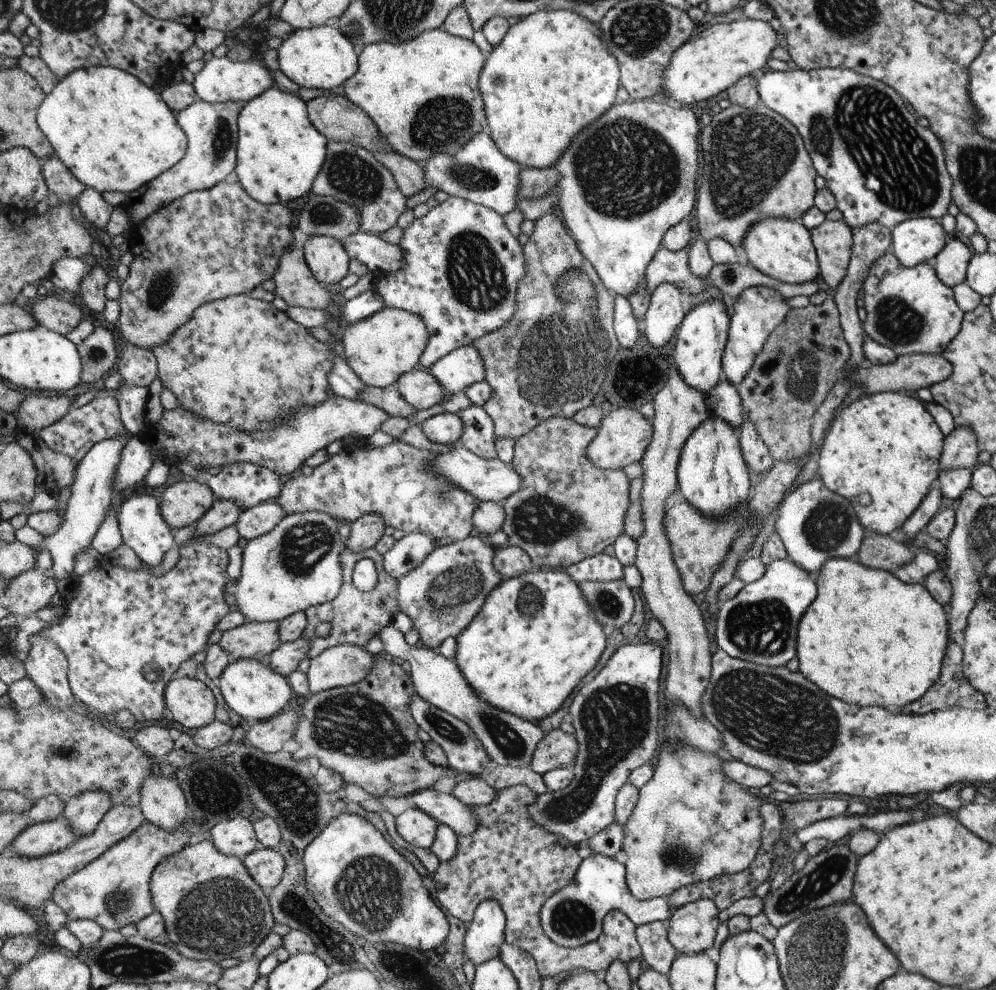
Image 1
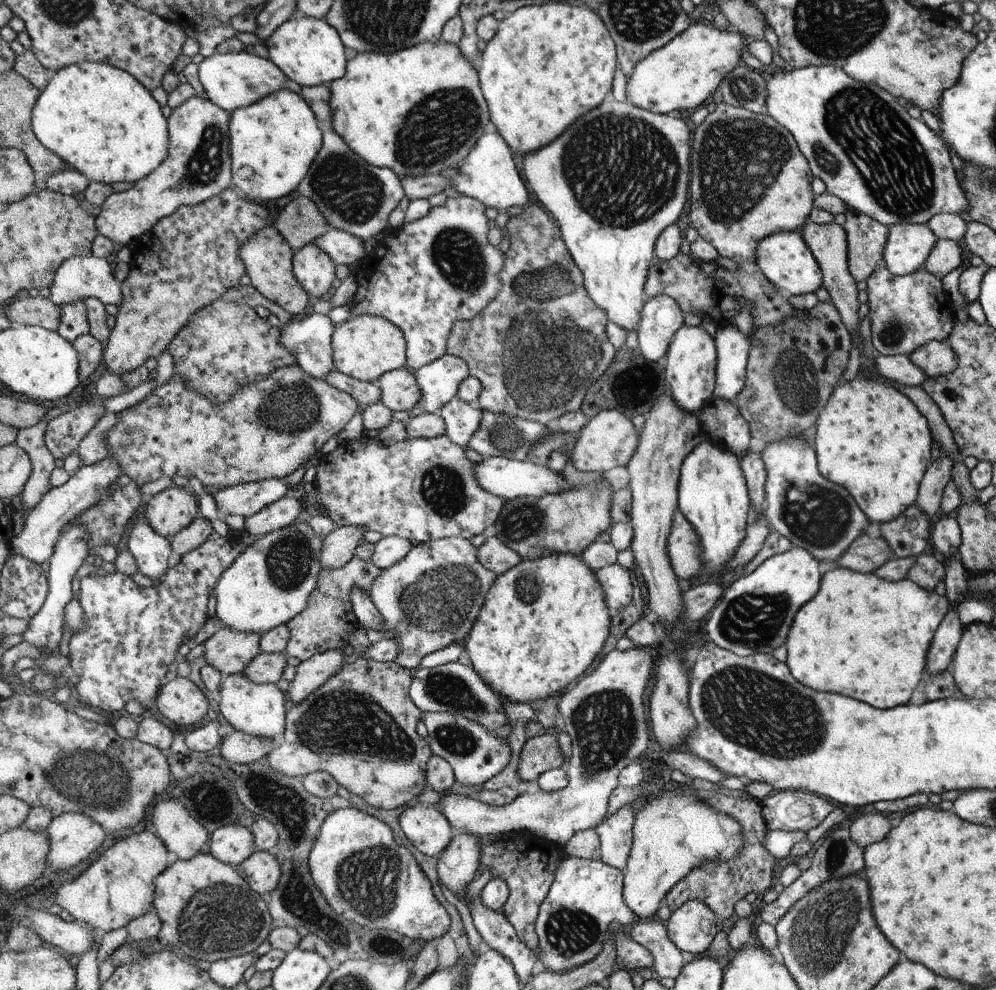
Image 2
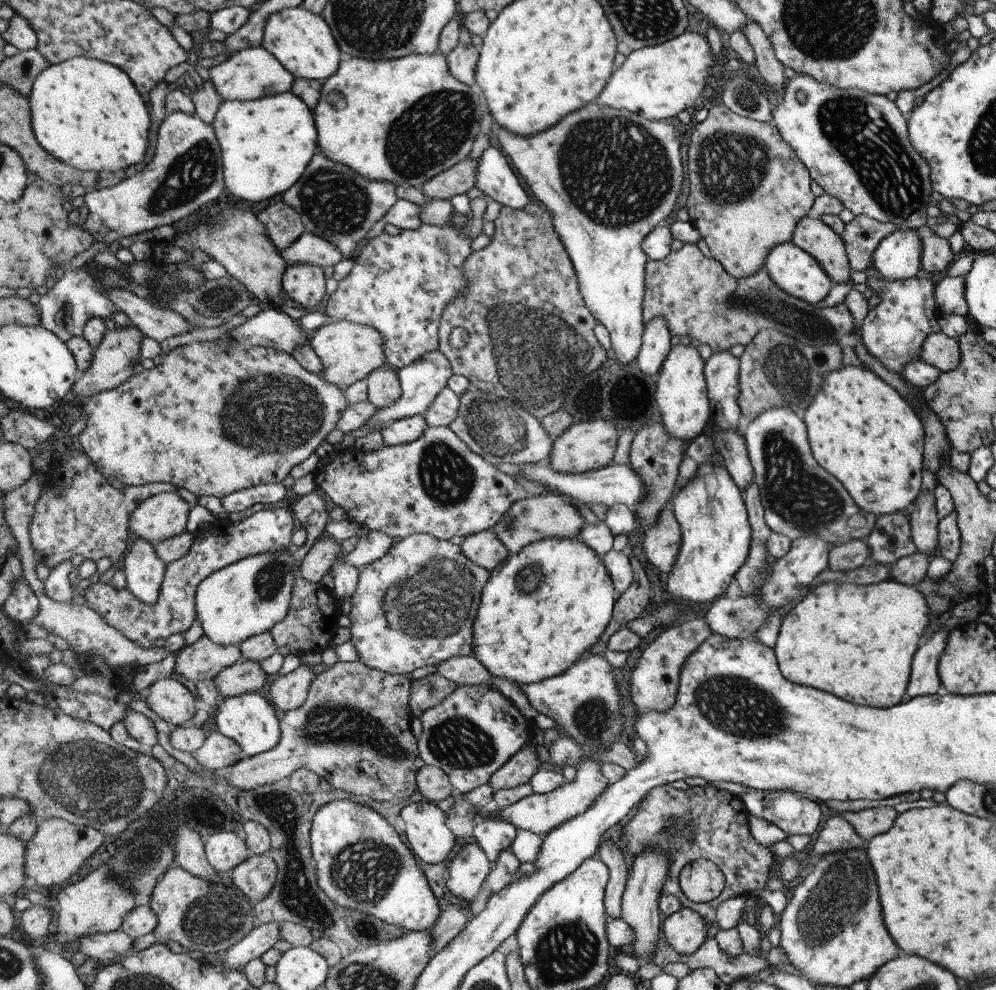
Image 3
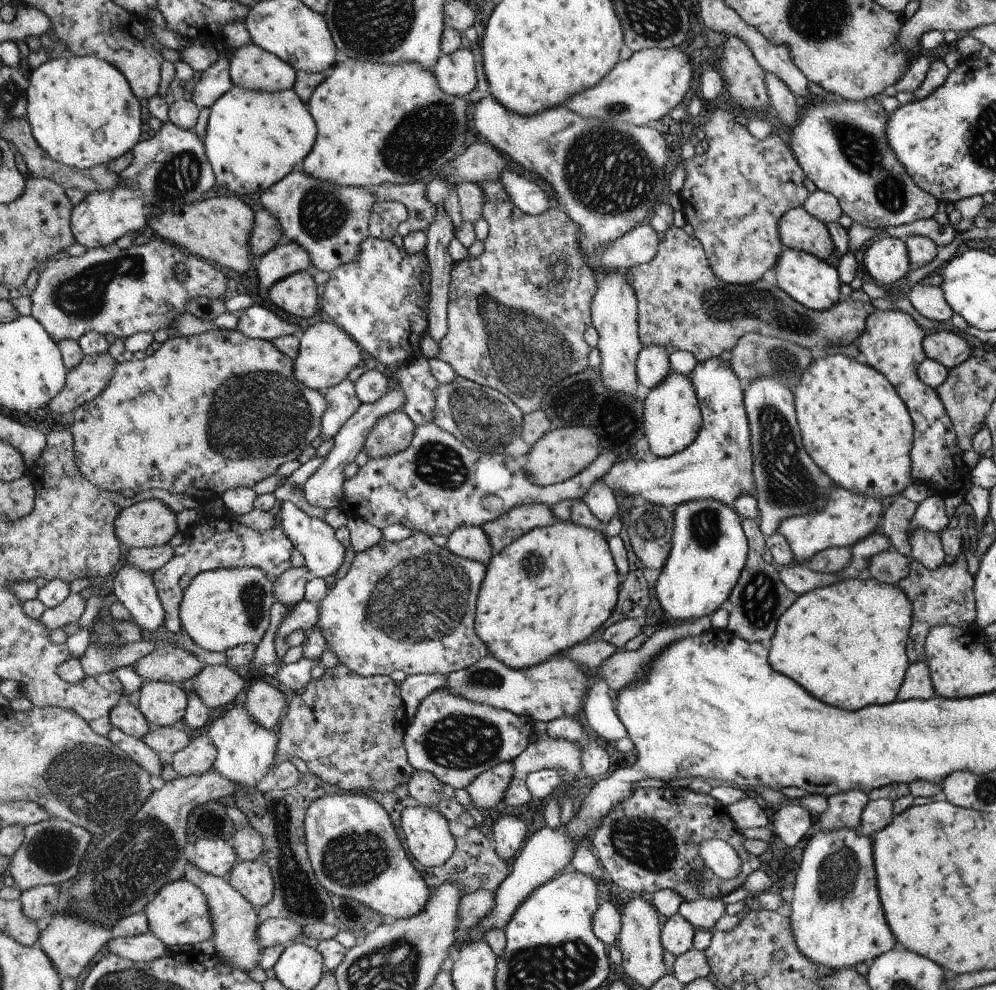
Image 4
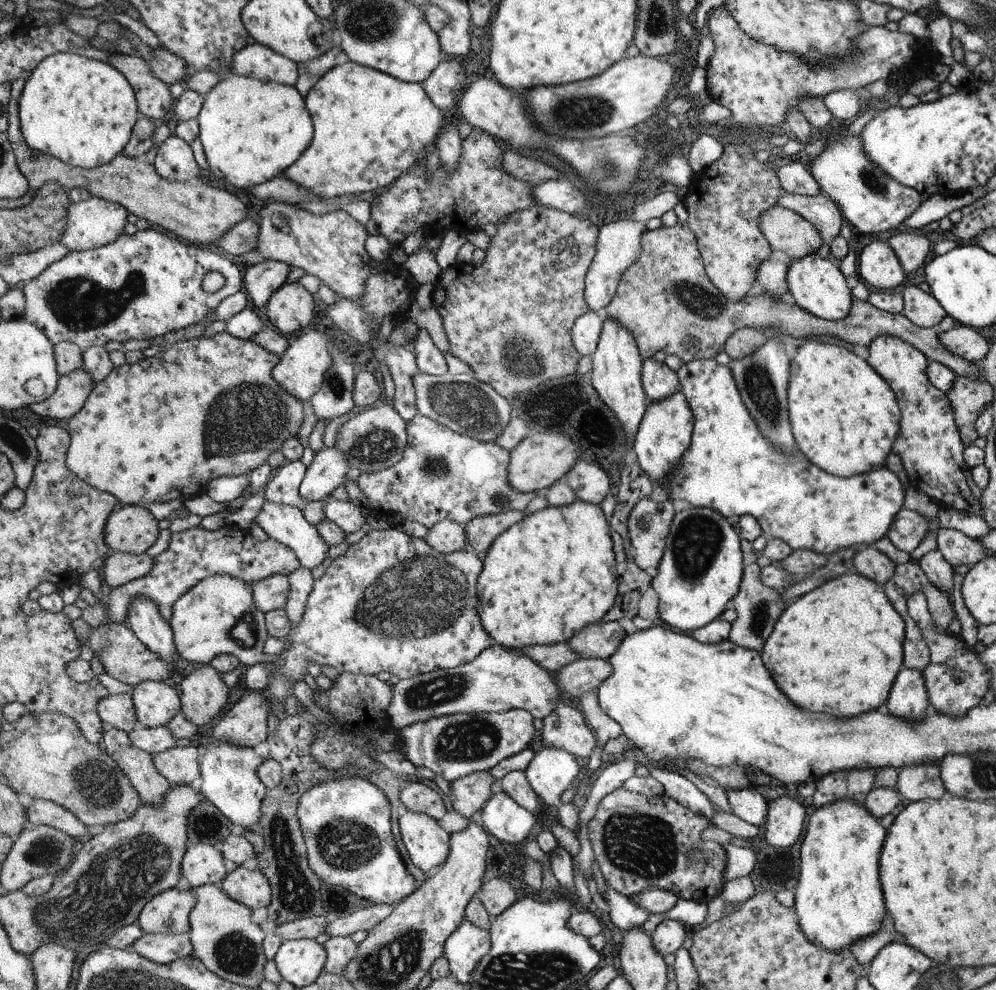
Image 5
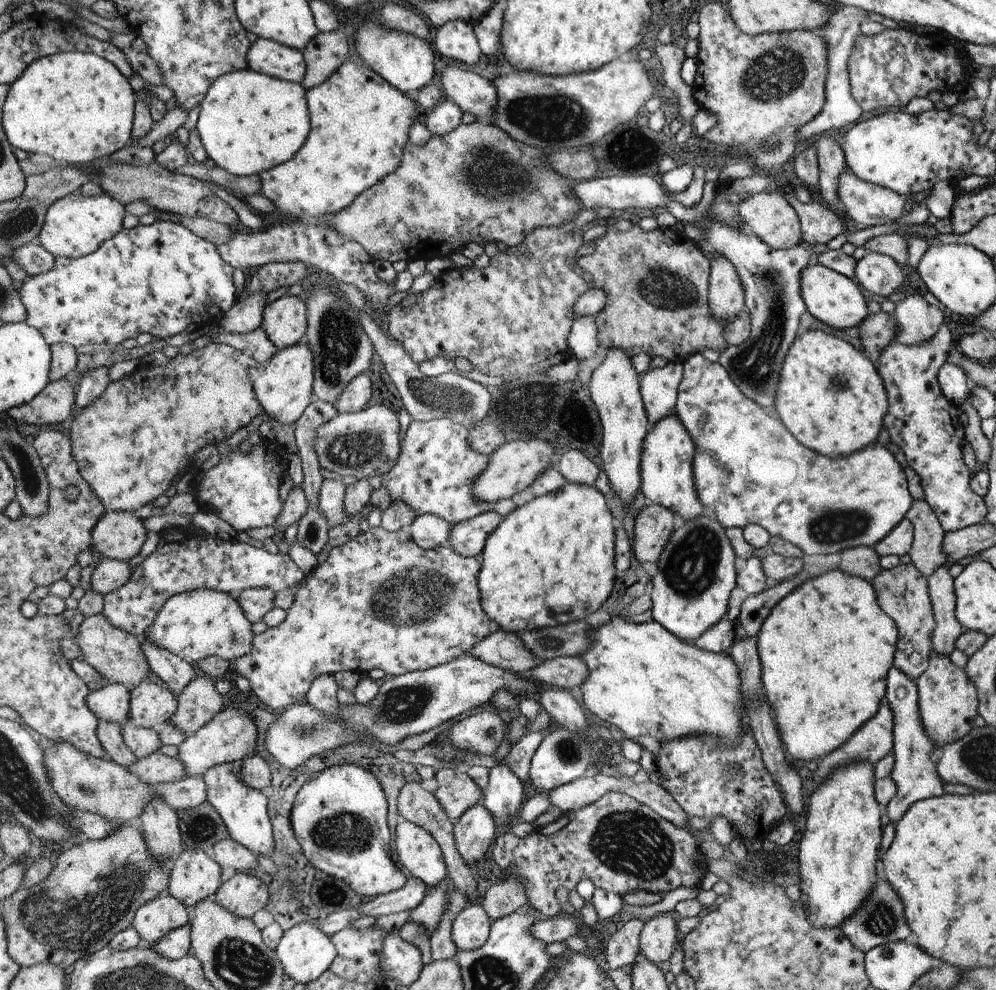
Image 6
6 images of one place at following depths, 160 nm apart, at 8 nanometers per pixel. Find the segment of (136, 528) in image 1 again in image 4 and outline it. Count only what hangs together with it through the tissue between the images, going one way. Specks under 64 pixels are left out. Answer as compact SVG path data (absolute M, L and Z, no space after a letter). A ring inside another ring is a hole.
M124 564L114 578L113 598L128 609L138 626L156 630L165 622L165 612L152 573Z

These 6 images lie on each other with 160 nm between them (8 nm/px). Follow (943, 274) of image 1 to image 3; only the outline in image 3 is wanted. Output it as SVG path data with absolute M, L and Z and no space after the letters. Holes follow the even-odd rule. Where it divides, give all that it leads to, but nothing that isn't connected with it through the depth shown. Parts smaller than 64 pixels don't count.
M934 233L932 236L924 236L922 239L922 273L924 275L948 270L955 259L948 239Z

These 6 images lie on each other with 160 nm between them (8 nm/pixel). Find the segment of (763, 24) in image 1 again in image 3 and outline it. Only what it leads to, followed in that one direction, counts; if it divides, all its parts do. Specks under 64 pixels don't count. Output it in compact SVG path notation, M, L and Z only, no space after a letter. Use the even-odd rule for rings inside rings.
M683 32L667 43L644 47L628 55L621 68L612 75L598 104L640 113L648 120L678 116L686 106L702 96L714 54L708 39L699 32Z

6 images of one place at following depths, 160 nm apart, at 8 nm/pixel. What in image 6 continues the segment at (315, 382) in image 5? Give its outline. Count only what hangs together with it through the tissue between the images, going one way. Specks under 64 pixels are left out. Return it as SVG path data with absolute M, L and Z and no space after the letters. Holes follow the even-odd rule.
M294 344L291 348L279 350L277 354L264 363L264 372L255 381L256 400L264 410L264 418L275 420L278 424L294 424L304 410L314 400L314 357L306 344Z

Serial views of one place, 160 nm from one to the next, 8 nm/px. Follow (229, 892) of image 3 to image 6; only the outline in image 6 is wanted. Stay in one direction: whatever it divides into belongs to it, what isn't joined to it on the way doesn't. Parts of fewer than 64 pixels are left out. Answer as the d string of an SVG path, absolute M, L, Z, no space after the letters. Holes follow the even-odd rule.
M172 895L156 897L136 911L133 927L140 932L143 943L158 944L170 932L188 925L186 905Z

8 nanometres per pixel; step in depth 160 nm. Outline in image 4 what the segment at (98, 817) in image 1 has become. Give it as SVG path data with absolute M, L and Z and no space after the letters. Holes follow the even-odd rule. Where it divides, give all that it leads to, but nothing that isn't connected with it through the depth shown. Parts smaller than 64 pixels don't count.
M50 817L48 820L25 827L25 837L20 848L10 858L8 875L14 878L21 891L42 885L64 884L72 880L86 854L93 834L67 820Z

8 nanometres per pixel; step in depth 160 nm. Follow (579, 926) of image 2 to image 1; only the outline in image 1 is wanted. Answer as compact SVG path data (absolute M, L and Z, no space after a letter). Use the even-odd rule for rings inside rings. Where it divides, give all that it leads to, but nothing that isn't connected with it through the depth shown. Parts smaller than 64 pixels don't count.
M594 853L584 859L575 876L575 882L564 887L562 891L551 896L542 908L542 925L544 932L556 943L564 947L579 947L590 943L602 932L603 920L609 911L620 909L636 925L665 921L670 916L665 897L640 900L629 889L626 879L626 864L615 859Z

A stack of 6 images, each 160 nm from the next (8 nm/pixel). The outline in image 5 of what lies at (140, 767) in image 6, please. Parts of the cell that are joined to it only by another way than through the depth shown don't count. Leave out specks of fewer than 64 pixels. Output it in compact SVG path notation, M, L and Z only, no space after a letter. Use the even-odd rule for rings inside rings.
M174 746L167 751L153 754L153 762L172 785L190 784L201 776L201 754L201 749L196 746Z

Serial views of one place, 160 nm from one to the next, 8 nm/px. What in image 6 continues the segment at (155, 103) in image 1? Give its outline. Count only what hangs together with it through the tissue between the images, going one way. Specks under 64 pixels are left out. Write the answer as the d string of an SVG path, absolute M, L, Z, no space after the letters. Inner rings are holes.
M73 51L41 57L9 86L2 125L13 148L29 155L48 155L61 165L90 165L128 146L132 136L136 97L131 82L103 57Z

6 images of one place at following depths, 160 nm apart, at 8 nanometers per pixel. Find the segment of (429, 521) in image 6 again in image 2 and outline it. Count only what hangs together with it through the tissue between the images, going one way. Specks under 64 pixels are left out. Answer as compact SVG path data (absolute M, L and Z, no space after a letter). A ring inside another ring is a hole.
M491 532L485 543L478 547L478 556L484 566L502 575L511 568L518 566L522 562L522 557L507 544L504 544L498 537Z

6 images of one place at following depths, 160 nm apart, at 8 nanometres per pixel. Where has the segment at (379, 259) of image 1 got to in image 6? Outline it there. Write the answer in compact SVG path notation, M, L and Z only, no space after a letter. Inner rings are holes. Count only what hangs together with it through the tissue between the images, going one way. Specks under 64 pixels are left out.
M256 291L237 301L231 307L231 311L222 318L221 330L231 334L248 334L256 331L263 323L266 296L263 291Z

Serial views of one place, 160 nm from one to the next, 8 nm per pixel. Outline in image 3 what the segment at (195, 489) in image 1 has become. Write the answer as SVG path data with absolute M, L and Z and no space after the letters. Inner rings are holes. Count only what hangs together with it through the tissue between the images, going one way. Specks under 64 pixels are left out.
M176 491L160 493L140 504L129 521L129 530L155 546L186 530L188 512L188 502Z

